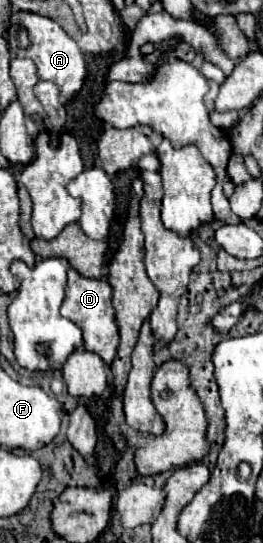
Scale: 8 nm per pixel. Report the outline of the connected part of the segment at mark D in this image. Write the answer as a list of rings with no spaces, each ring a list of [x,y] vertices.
[[[75,269],[69,271],[69,281],[65,289],[65,301],[61,305],[61,315],[71,319],[83,331],[83,345],[87,351],[97,353],[107,365],[113,363],[119,345],[119,333],[115,325],[115,311],[111,307],[111,287],[101,279],[81,277]]]

